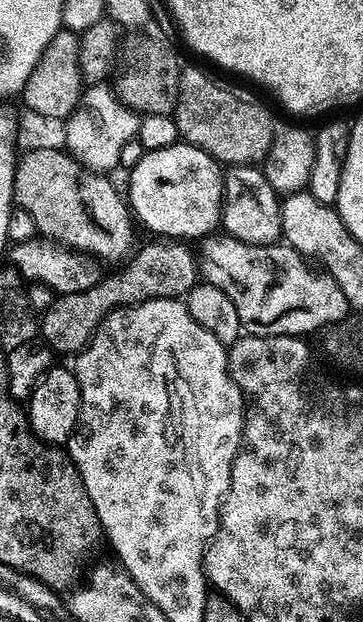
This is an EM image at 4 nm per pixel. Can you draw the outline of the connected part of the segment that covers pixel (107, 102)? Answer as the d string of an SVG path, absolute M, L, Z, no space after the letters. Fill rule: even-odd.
M108 84L88 86L81 94L81 102L69 114L64 122L66 139L64 148L69 156L75 158L86 169L102 175L108 169L120 166L119 151L123 151L123 143L134 140L141 117L129 109L117 98Z

